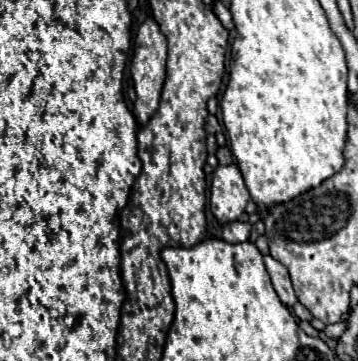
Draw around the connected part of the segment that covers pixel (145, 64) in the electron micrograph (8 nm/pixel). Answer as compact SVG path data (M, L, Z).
M149 19L137 31L135 45L133 45L133 59L131 59L131 77L133 77L135 91L137 91L137 101L135 101L133 113L135 113L139 127L145 125L159 109L161 89L165 83L165 61L167 61L167 39L159 31L159 25L153 19Z

